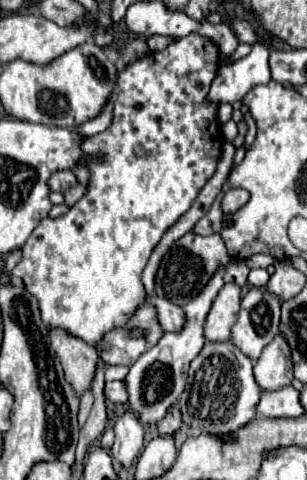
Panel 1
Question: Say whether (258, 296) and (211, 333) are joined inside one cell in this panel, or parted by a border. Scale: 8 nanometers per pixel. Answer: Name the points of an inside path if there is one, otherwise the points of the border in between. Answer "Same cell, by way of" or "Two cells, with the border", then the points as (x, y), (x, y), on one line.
Two cells, with the border (231, 340), (231, 329), (233, 328), (233, 325), (237, 322), (238, 312), (240, 311), (240, 304), (244, 293)

